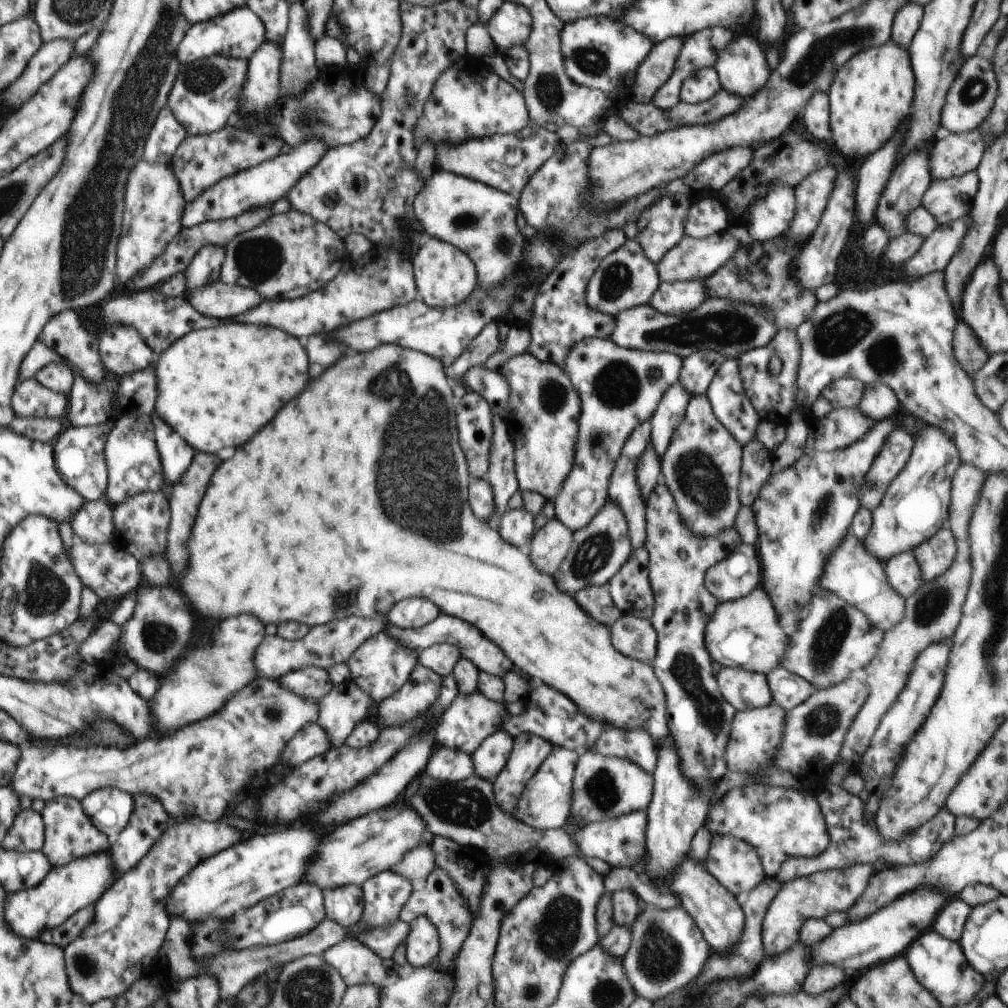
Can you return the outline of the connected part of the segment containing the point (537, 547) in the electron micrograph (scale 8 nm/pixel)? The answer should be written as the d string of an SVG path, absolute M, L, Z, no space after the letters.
M558 519L533 533L531 561L541 573L552 575L561 567L573 543L573 532Z

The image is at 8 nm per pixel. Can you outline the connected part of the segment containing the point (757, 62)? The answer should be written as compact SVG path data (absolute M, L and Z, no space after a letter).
M740 36L720 52L714 68L726 92L740 98L754 96L770 78L770 68L760 44L752 36Z

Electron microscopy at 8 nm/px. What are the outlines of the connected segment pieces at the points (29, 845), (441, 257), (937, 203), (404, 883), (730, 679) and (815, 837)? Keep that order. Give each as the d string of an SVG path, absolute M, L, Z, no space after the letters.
M31 808L21 809L1 848L19 853L41 851L44 841L45 826L41 813Z
M424 236L412 260L418 297L431 307L451 307L460 304L477 287L477 270L462 249L445 240Z
M976 170L950 180L932 182L922 198L922 206L938 220L938 224L948 224L962 218L962 208L970 206L977 190Z
M390 870L379 872L377 875L369 878L364 884L361 884L360 887L363 892L365 907L361 920L356 925L347 928L347 931L351 934L351 938L355 938L356 935L368 929L385 927L391 922L395 922L413 891L413 884L407 878Z
M718 666L719 691L737 711L762 708L773 702L767 676L740 667Z
M752 784L740 792L736 788L710 810L710 832L732 835L751 844L759 854L766 876L776 877L787 858L818 856L828 848L828 829L812 787L798 791Z

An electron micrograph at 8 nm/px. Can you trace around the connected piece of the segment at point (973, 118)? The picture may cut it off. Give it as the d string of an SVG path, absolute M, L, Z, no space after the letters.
M975 54L965 60L953 82L941 112L942 126L950 133L967 133L977 129L990 114L997 95L997 78L991 61Z

